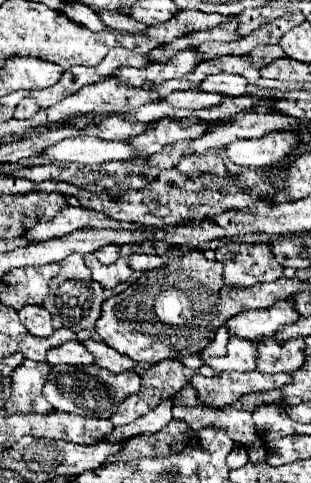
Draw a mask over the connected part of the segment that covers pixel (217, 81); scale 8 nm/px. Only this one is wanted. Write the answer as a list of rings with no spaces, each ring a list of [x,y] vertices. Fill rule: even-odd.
[[[218,73],[210,75],[202,85],[202,91],[212,91],[212,93],[222,93],[226,97],[238,97],[248,93],[248,81],[242,75],[230,75],[230,73]]]

